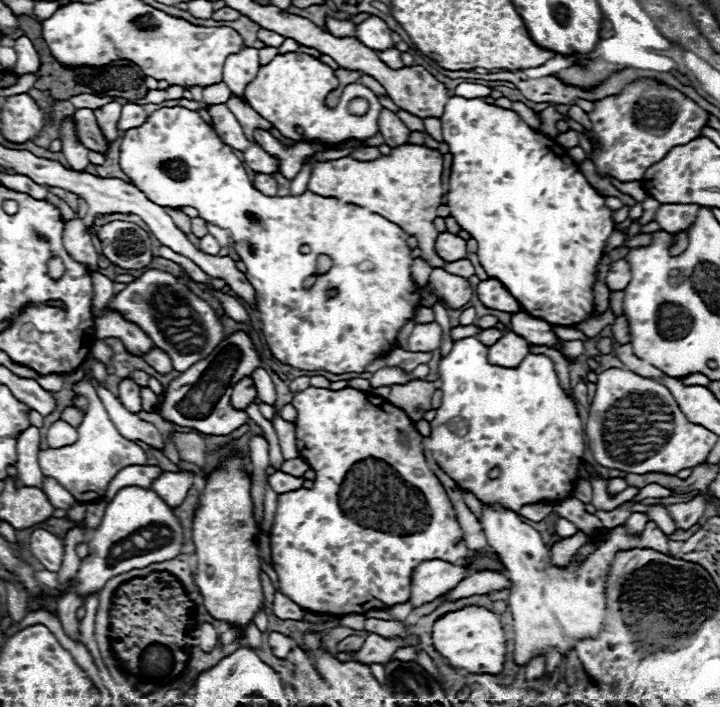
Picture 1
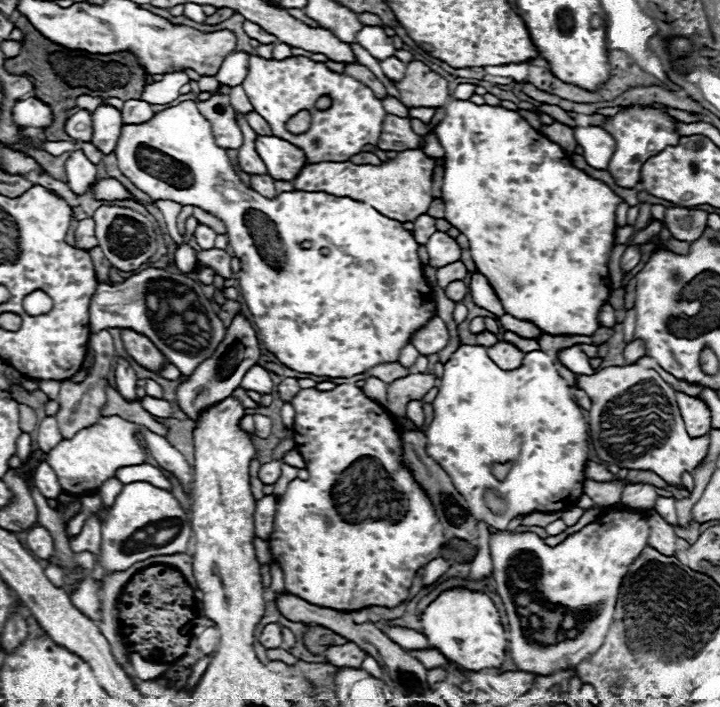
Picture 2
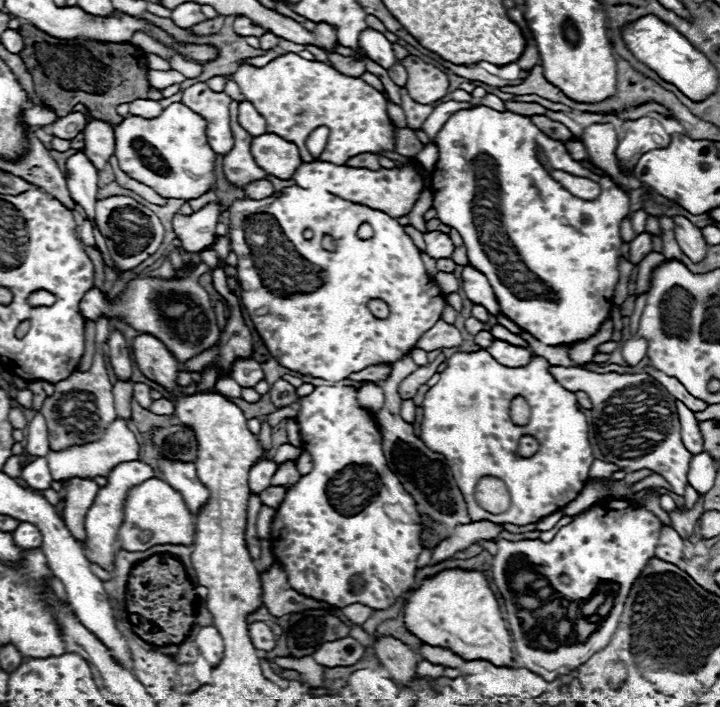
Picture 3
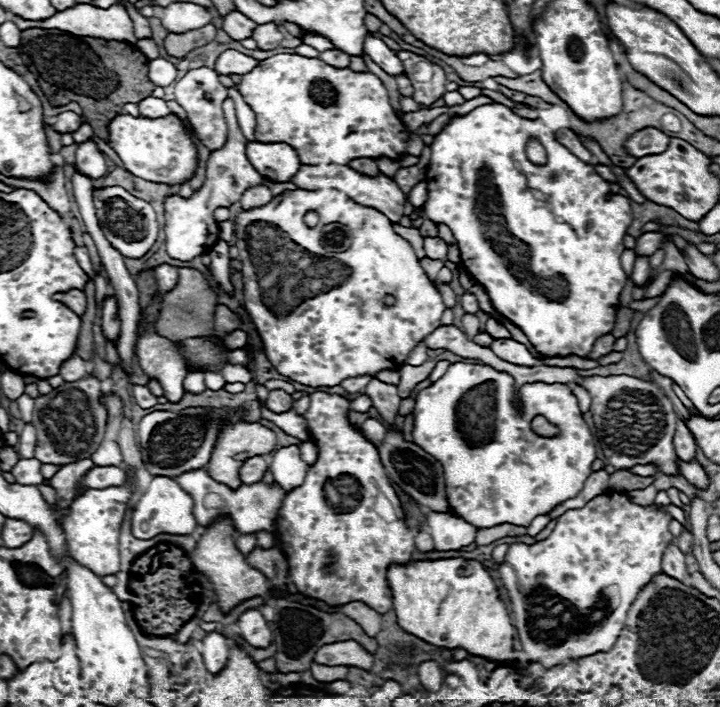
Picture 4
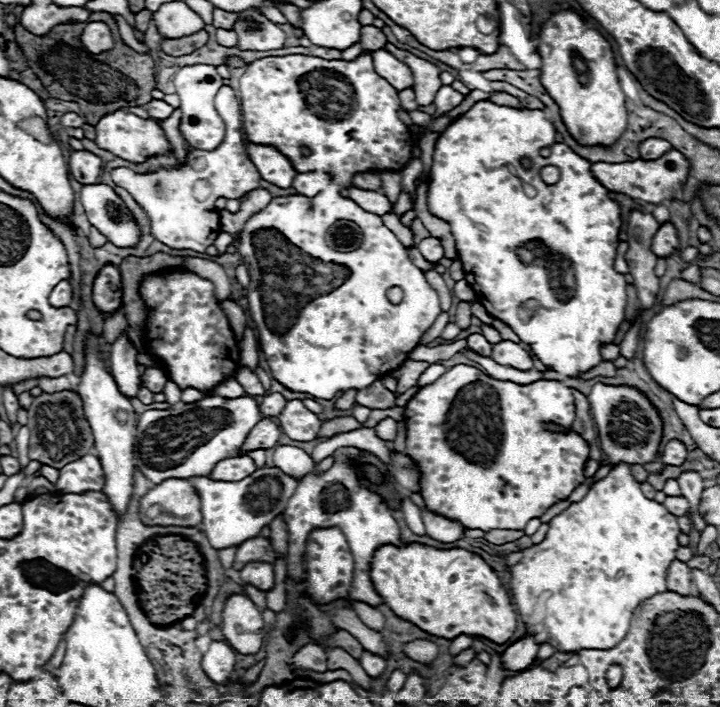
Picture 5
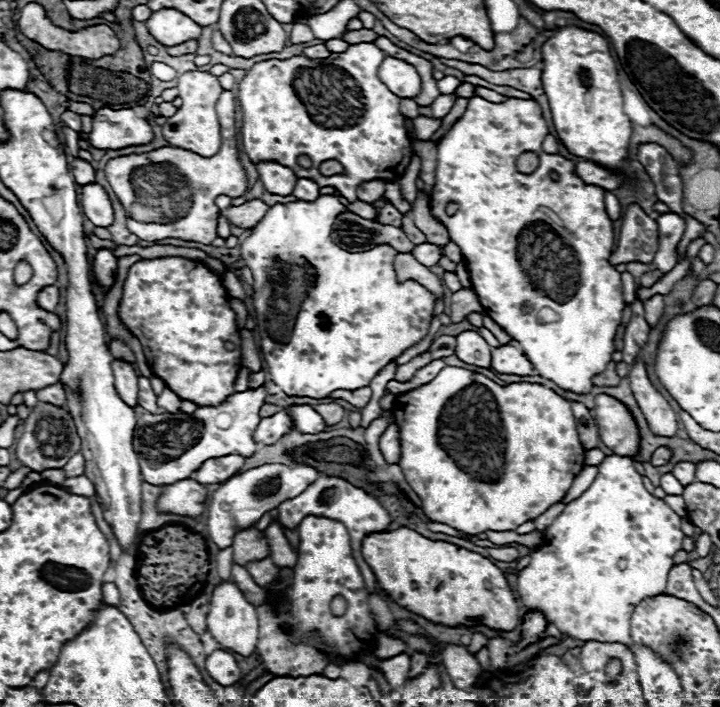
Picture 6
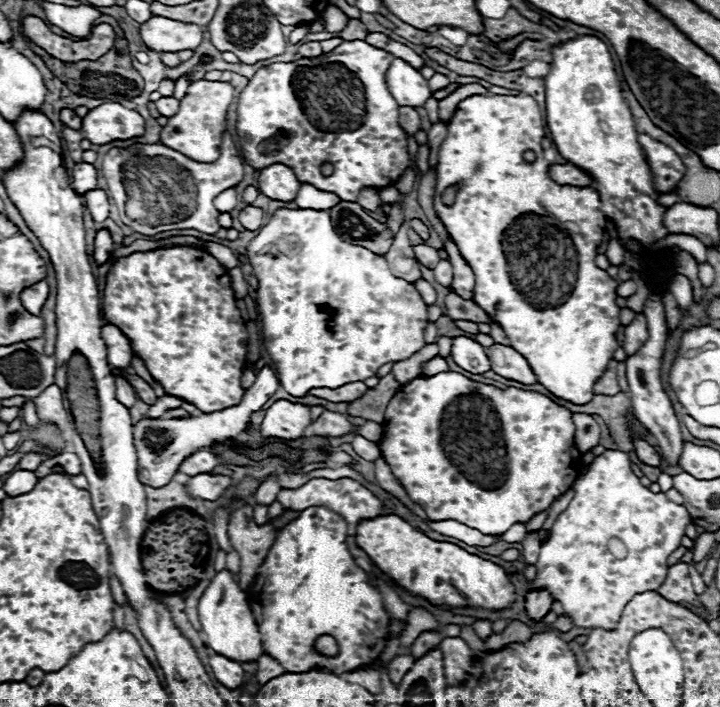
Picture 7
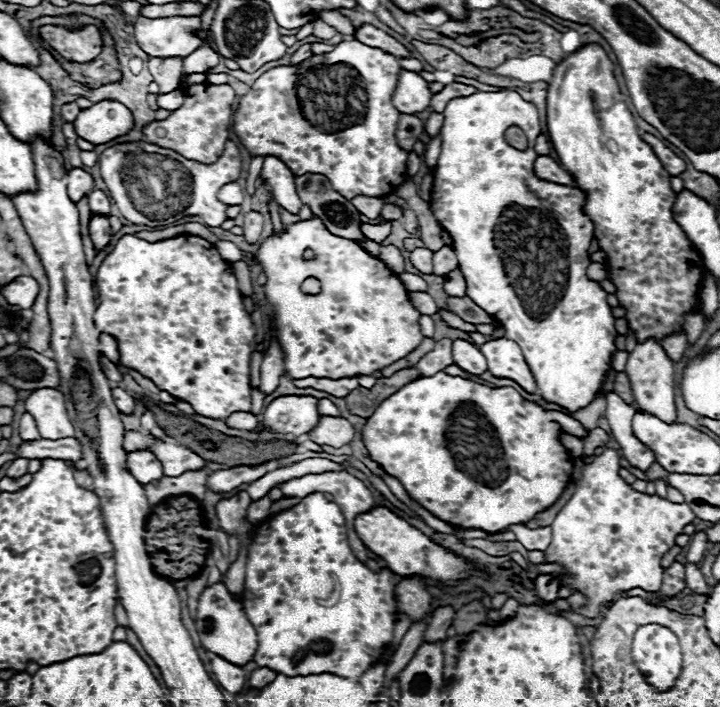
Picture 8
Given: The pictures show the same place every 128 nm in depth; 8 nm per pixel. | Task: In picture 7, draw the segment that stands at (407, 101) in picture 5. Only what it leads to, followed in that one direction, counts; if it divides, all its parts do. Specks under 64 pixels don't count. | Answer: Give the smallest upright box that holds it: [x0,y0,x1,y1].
[398,106,420,134]

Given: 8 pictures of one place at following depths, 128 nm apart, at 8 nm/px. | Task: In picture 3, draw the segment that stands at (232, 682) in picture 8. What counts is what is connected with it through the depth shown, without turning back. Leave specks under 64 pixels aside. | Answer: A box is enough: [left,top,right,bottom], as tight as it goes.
[198,626,224,666]

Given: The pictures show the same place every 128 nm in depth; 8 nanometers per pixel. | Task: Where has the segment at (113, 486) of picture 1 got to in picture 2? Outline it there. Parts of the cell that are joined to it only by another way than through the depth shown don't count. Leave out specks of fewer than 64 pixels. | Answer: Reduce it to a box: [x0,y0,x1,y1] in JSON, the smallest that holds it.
[98,476,122,506]

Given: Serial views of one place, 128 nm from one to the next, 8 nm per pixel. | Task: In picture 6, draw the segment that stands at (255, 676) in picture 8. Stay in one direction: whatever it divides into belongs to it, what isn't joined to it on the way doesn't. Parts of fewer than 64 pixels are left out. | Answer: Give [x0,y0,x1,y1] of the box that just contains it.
[256,604,328,676]

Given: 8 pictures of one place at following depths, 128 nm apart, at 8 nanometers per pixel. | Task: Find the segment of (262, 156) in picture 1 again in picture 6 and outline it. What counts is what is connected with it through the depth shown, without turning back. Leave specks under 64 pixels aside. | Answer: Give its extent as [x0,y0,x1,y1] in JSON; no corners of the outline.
[106,90,248,244]

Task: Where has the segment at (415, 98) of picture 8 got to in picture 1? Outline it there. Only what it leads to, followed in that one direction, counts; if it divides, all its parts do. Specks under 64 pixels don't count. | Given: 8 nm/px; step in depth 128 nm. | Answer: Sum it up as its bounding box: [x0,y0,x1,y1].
[354,16,394,50]

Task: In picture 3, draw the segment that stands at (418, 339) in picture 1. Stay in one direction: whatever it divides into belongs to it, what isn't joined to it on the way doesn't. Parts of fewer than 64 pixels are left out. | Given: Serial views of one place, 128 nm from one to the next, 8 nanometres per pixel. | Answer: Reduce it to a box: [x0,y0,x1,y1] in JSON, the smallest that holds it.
[414,320,462,352]

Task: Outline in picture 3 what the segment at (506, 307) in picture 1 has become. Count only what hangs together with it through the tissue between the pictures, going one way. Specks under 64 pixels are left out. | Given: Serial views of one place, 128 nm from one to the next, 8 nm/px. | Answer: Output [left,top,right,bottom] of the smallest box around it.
[460,266,500,316]

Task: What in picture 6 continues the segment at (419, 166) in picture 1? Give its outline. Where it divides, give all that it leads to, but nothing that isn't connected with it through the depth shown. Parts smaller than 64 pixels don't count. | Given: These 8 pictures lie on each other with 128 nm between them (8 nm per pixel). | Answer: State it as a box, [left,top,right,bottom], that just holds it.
[292,178,376,220]

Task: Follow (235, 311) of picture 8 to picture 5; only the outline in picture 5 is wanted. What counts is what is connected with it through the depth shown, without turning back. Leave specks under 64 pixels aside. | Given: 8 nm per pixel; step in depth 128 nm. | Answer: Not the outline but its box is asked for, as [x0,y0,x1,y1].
[140,268,238,392]

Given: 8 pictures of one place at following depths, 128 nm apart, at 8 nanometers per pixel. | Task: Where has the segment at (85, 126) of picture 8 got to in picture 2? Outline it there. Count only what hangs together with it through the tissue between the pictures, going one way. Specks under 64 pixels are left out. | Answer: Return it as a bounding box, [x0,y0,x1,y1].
[114,100,436,378]

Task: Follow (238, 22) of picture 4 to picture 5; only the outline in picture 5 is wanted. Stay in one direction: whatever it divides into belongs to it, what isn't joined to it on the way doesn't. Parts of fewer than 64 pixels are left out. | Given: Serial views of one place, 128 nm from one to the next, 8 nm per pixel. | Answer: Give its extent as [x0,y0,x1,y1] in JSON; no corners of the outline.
[214,8,238,30]

